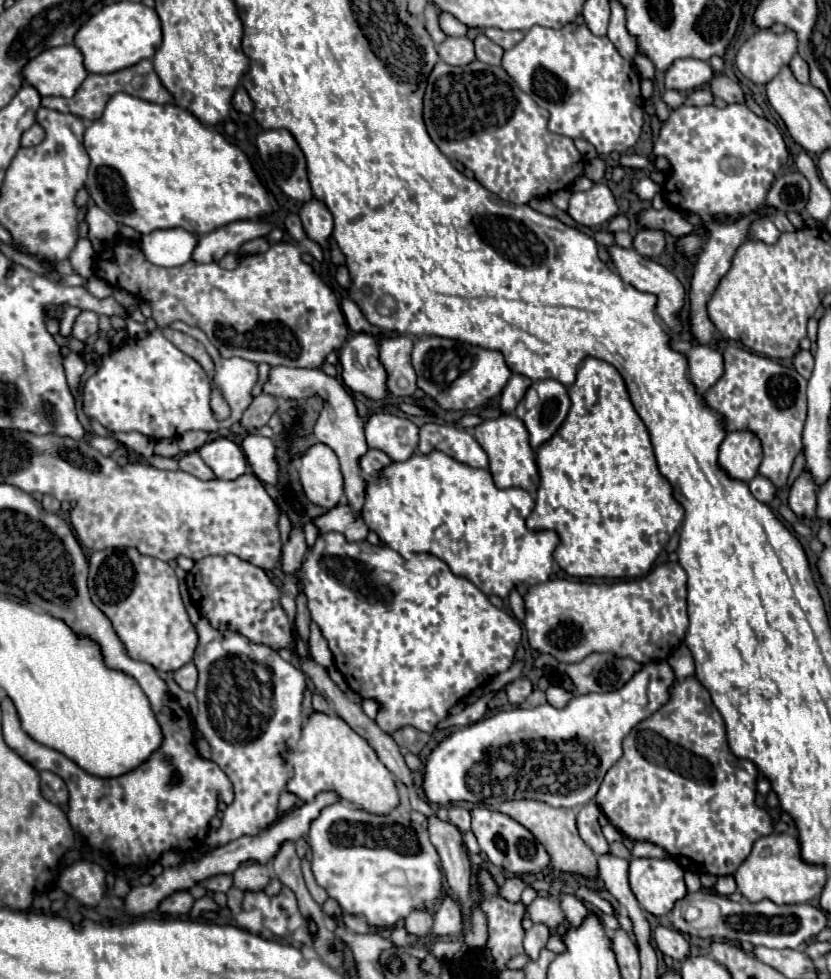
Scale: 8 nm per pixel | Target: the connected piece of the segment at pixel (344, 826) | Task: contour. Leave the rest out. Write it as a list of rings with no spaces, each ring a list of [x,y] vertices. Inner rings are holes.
[[[332,803],[324,807],[318,819],[312,821],[310,833],[312,871],[322,889],[338,901],[344,913],[364,915],[368,925],[378,929],[390,929],[398,921],[404,921],[412,911],[434,911],[442,895],[442,871],[440,855],[430,843],[430,833],[420,823],[414,823],[400,813],[376,815],[358,805]]]

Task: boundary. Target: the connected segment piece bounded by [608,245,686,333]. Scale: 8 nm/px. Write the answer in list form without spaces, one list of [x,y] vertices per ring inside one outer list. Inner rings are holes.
[[[618,245],[610,247],[608,249],[614,263],[616,263],[616,269],[618,269],[618,275],[624,279],[624,283],[636,287],[638,291],[646,291],[646,293],[654,293],[658,297],[658,305],[656,305],[656,311],[658,315],[662,317],[662,321],[674,331],[674,333],[682,333],[682,321],[680,321],[680,311],[684,307],[684,301],[686,301],[686,289],[682,287],[682,283],[666,269],[662,267],[660,263],[652,261],[652,259],[646,259],[642,257],[636,249],[620,249]]]

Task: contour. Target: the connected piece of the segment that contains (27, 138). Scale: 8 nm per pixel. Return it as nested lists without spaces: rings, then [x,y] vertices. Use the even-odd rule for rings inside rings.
[[[34,123],[28,131],[24,131],[22,141],[20,141],[20,147],[34,147],[34,145],[38,145],[42,139],[44,139],[44,129],[42,129],[38,123]]]

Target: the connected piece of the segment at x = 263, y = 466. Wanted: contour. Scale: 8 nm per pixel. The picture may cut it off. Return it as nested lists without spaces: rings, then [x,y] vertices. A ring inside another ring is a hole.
[[[248,433],[242,441],[244,455],[252,467],[252,473],[268,485],[278,483],[278,461],[276,461],[276,447],[270,439],[258,435],[258,433]]]

